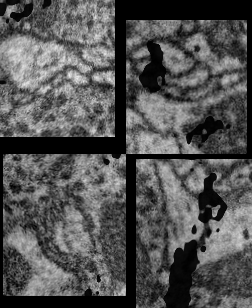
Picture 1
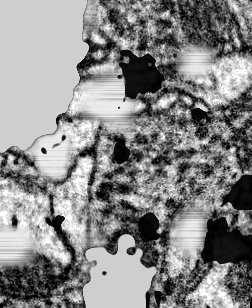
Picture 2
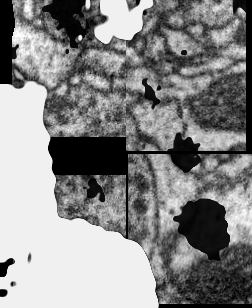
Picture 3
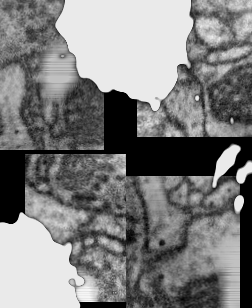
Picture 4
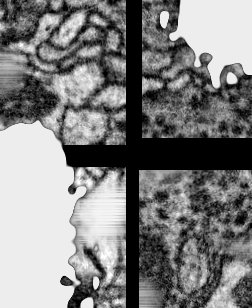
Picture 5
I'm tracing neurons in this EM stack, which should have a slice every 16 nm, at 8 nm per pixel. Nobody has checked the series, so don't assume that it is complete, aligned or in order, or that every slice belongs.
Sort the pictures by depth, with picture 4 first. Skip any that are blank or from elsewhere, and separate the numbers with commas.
4, 3, 2, 1, 5

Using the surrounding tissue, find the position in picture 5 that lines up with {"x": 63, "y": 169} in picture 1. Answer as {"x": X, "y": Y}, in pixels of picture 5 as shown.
{"x": 199, "y": 202}

